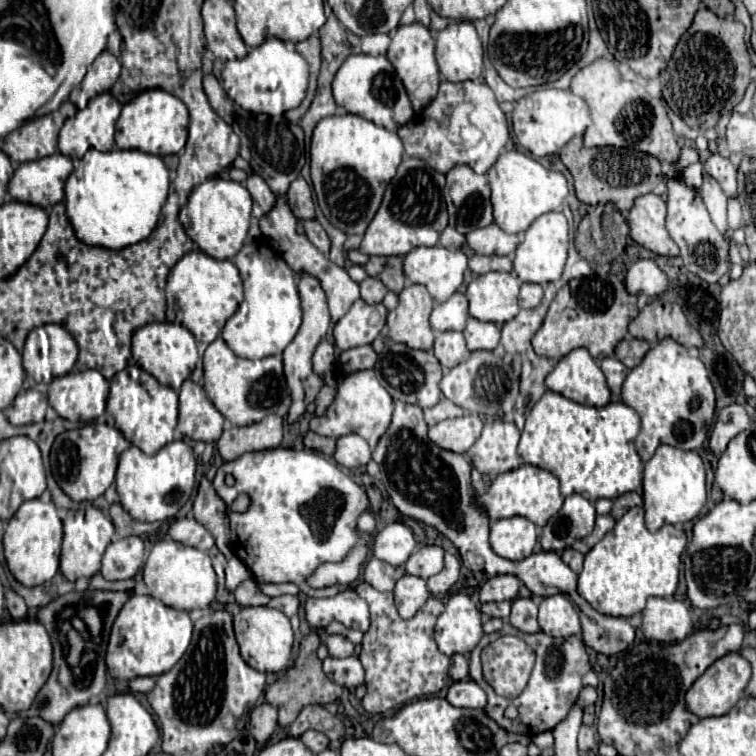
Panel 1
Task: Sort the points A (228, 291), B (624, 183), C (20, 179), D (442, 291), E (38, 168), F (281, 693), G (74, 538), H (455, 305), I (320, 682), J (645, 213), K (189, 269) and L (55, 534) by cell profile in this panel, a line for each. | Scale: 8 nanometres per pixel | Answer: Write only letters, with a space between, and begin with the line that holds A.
A K
B
C E
D
F I
G
H
J
L

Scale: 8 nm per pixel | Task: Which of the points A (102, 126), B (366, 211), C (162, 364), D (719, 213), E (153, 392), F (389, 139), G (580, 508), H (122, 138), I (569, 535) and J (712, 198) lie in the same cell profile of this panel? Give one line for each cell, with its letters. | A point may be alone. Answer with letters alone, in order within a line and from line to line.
A
B F
C
D J
E
G I
H

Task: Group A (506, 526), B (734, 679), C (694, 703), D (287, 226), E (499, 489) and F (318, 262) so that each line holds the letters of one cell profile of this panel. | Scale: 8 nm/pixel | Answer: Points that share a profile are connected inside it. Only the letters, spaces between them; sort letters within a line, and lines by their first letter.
A
B C
D F
E

